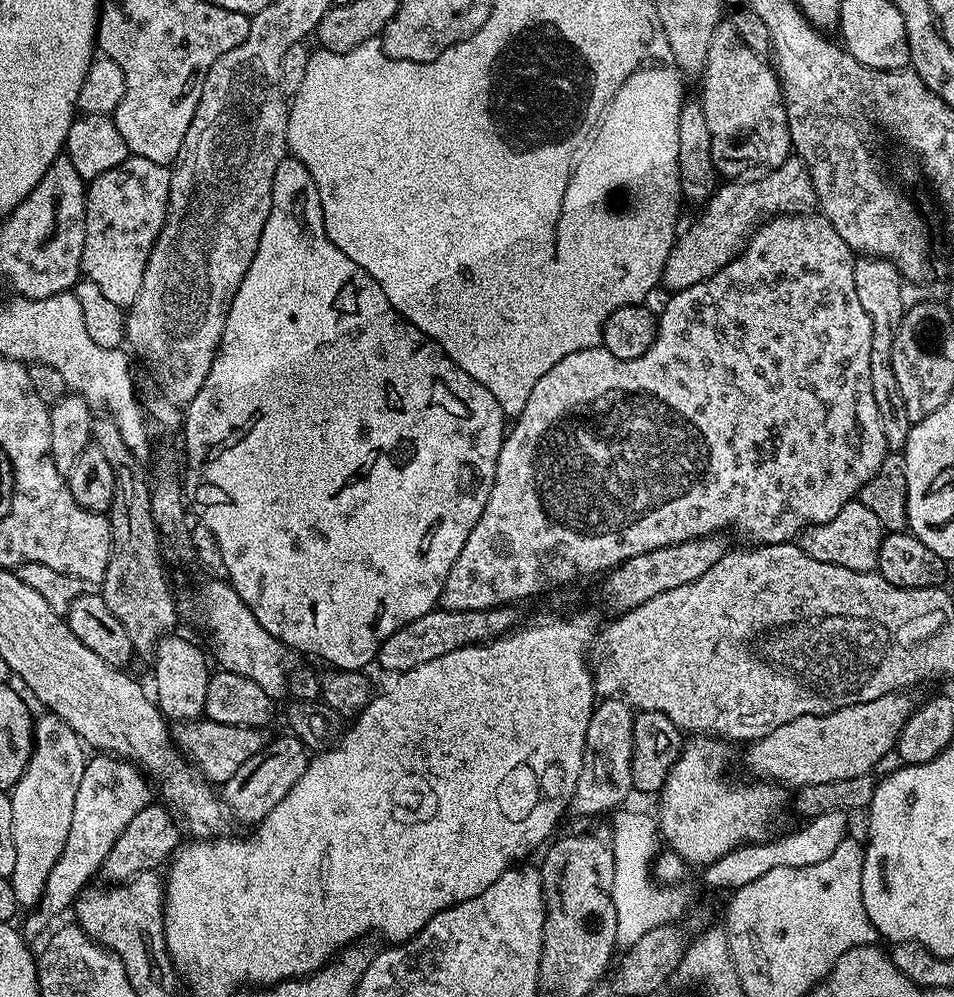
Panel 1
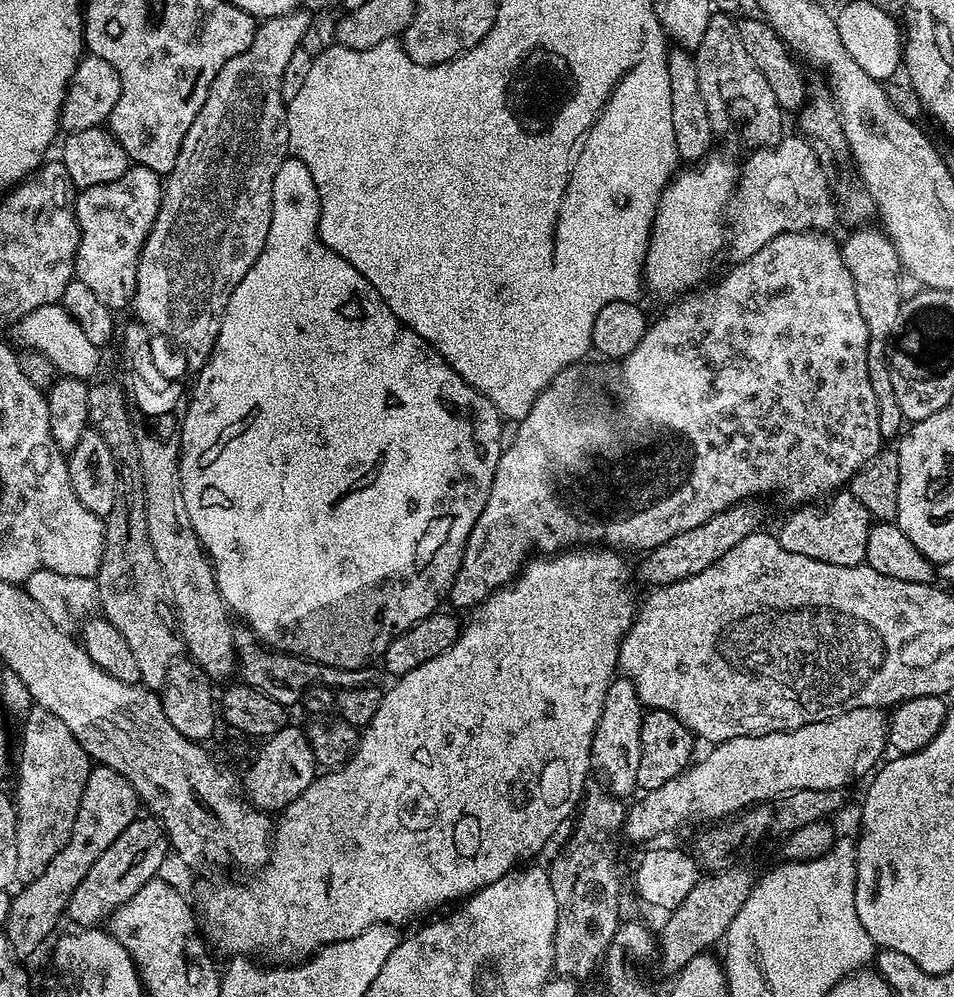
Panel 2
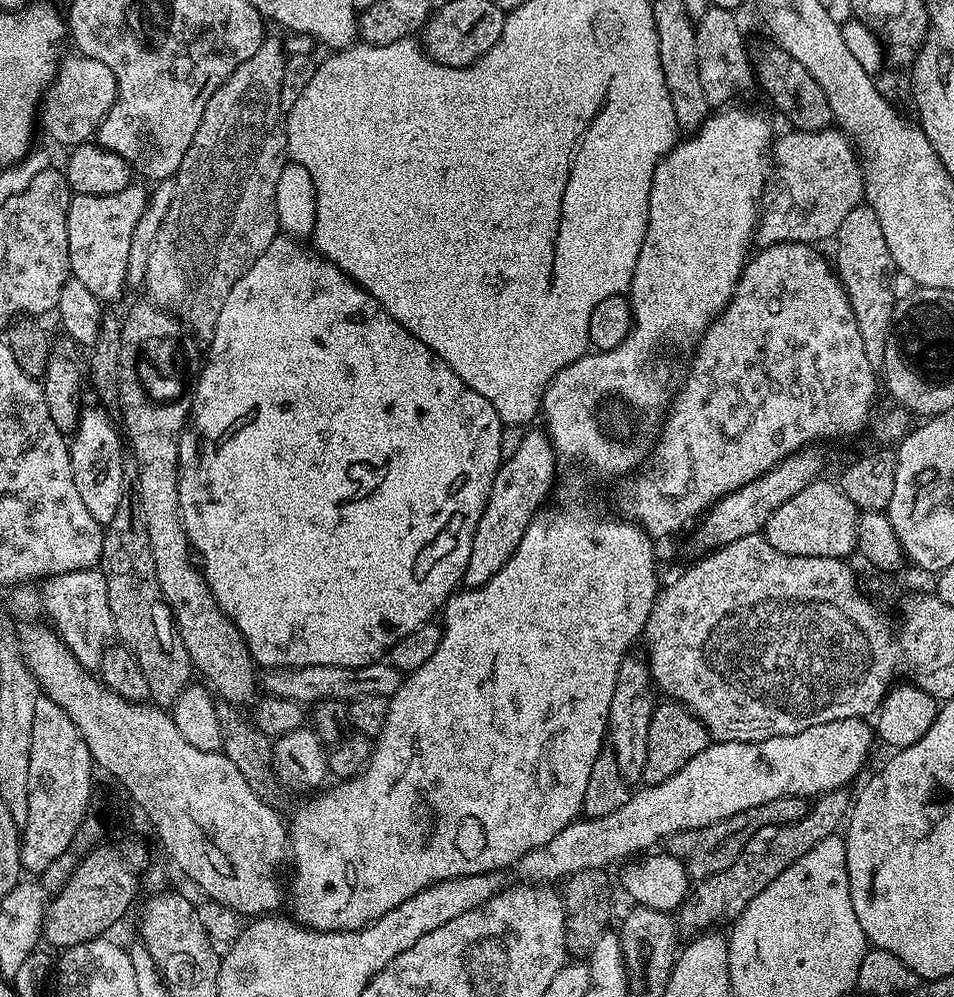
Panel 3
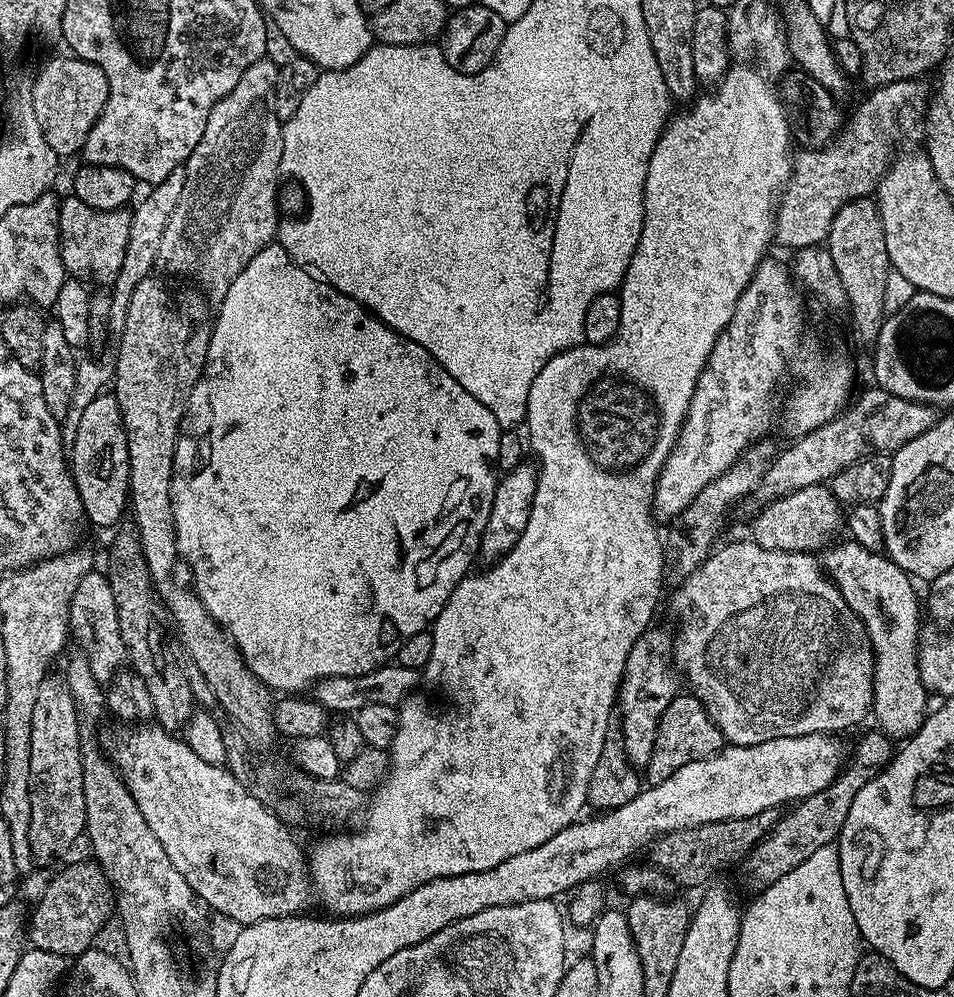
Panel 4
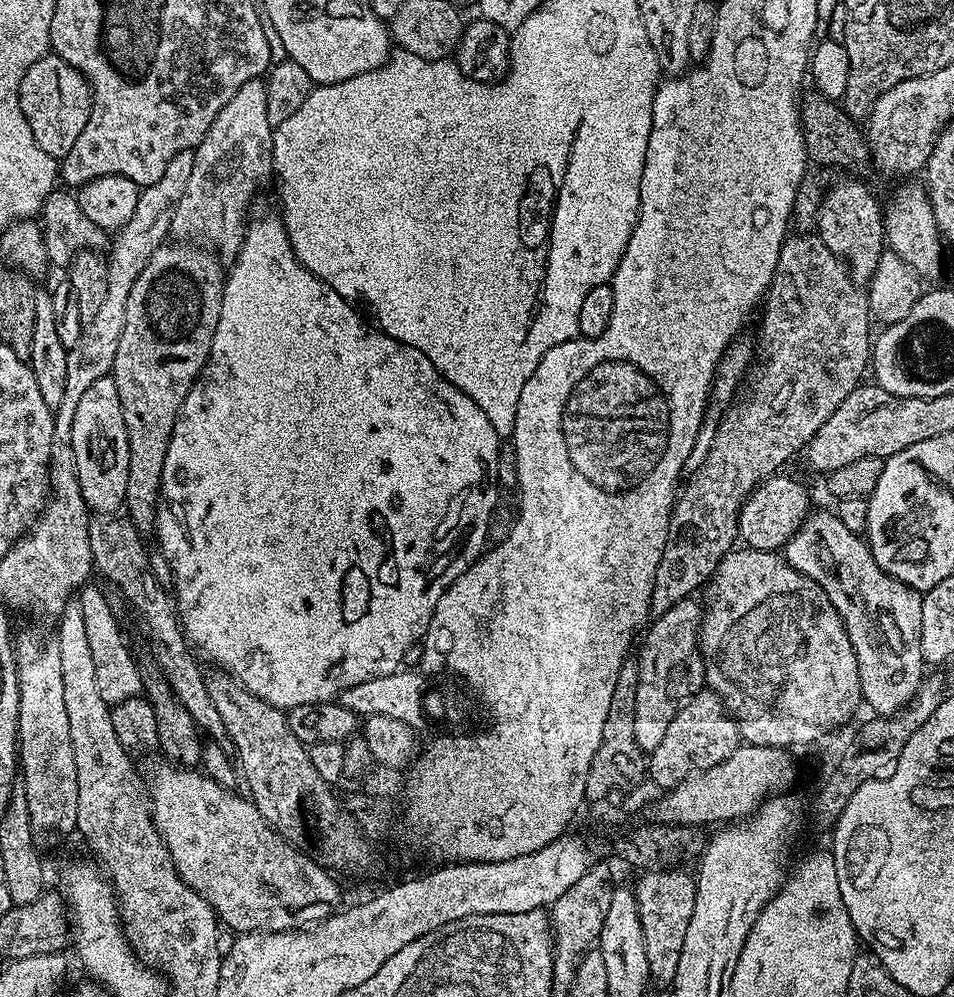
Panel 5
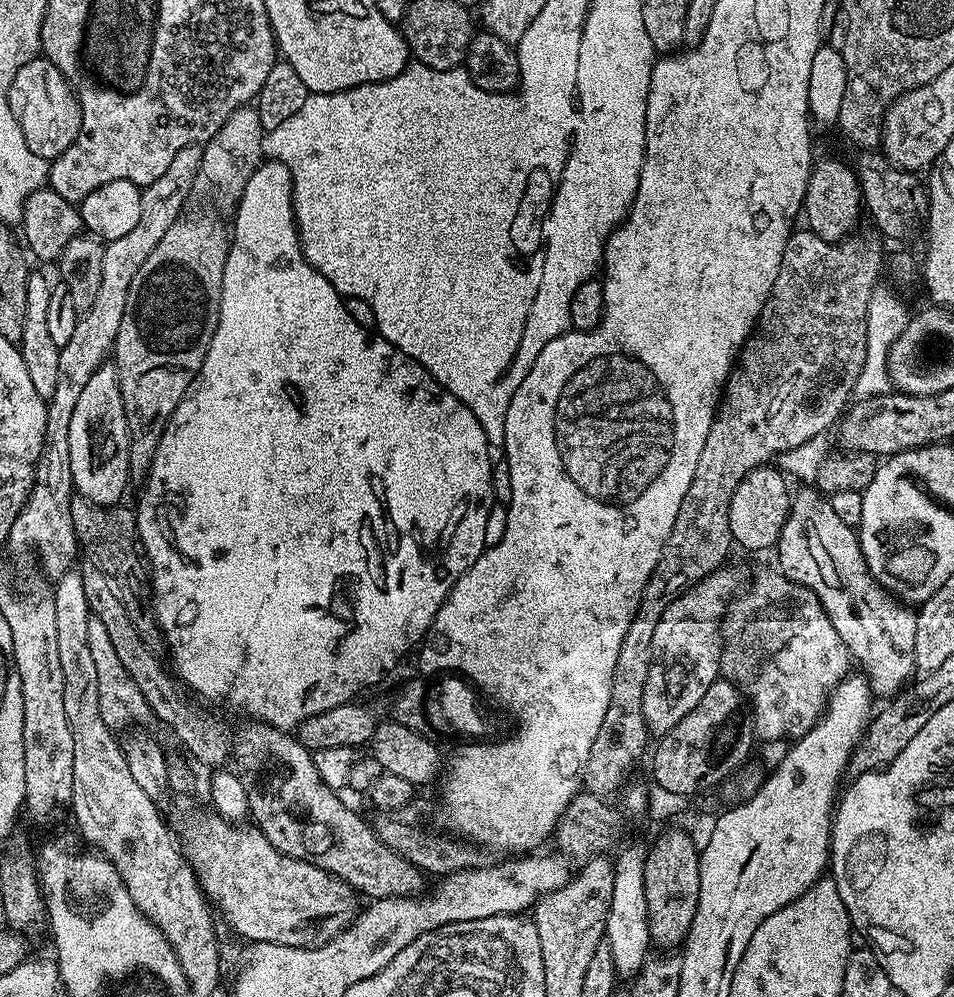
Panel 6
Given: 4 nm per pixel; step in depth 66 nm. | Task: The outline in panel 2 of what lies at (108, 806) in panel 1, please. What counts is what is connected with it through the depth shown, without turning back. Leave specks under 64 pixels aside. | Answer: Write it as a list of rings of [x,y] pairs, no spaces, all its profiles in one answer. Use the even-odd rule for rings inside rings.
[[[96,764],[90,770],[90,774],[86,778],[86,786],[82,790],[82,802],[78,802],[78,818],[74,818],[74,830],[70,830],[70,838],[66,842],[66,846],[62,846],[62,850],[58,850],[58,854],[54,854],[53,860],[37,879],[25,883],[21,887],[23,889],[12,896],[10,914],[4,925],[4,935],[17,957],[25,958],[24,956],[34,953],[51,934],[58,920],[63,919],[74,890],[78,888],[82,879],[86,878],[90,866],[94,866],[94,862],[98,862],[100,855],[110,847],[110,842],[114,842],[114,838],[118,838],[118,834],[122,834],[122,830],[126,830],[126,826],[130,826],[130,822],[134,822],[138,818],[136,808],[138,809],[138,801],[134,786],[130,786],[126,782],[126,778],[122,778],[122,774],[110,770],[104,764]]]

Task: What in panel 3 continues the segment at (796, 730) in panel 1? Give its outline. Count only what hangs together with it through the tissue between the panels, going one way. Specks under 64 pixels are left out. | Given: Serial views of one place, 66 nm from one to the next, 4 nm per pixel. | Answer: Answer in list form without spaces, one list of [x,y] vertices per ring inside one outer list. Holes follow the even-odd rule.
[[[842,718],[838,722],[822,722],[822,726],[810,726],[810,730],[802,730],[789,736],[775,736],[758,742],[719,742],[709,743],[702,754],[694,754],[678,774],[666,778],[661,784],[649,784],[641,787],[641,792],[633,791],[629,795],[626,806],[614,810],[614,814],[577,818],[566,825],[546,846],[538,846],[523,856],[515,865],[514,872],[521,876],[521,881],[533,884],[548,884],[563,881],[575,872],[591,872],[604,870],[615,860],[627,861],[637,854],[647,853],[655,849],[656,843],[667,841],[676,832],[694,830],[696,827],[710,826],[722,822],[732,815],[741,814],[751,807],[771,802],[783,796],[802,796],[815,798],[836,788],[848,788],[851,780],[864,768],[868,760],[868,751],[874,744],[874,728],[864,718]]]

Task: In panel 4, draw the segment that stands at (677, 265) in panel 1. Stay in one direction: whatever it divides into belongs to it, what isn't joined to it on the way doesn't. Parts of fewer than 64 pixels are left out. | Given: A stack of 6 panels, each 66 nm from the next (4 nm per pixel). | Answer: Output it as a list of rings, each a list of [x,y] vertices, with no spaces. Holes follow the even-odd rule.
[[[919,79],[899,80],[884,84],[880,88],[871,89],[868,97],[856,108],[856,113],[850,116],[856,124],[860,124],[860,132],[841,131],[835,141],[824,145],[822,148],[804,148],[795,153],[792,161],[792,176],[788,185],[784,188],[784,195],[780,197],[780,203],[776,209],[776,230],[774,233],[775,243],[785,244],[791,250],[802,248],[814,248],[823,245],[828,238],[828,231],[834,222],[834,214],[842,210],[852,200],[863,200],[875,193],[876,185],[879,184],[888,165],[897,155],[896,144],[903,140],[909,140],[909,145],[916,144],[925,139],[926,121],[928,119],[928,102],[930,88],[920,84]]]

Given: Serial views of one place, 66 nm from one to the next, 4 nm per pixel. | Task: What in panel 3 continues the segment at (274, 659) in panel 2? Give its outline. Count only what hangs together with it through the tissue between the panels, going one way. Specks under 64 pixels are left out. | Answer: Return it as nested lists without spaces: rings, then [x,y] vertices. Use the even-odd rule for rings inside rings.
[[[377,662],[357,668],[350,666],[306,666],[305,668],[265,671],[262,676],[262,688],[269,696],[286,698],[305,706],[311,706],[319,700],[351,702],[371,696],[390,698],[400,689],[401,679],[402,674],[398,669],[387,662]]]

